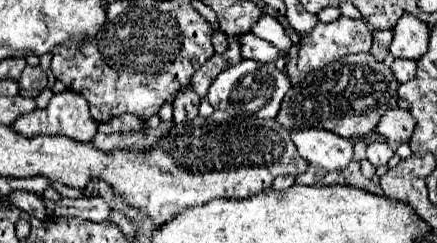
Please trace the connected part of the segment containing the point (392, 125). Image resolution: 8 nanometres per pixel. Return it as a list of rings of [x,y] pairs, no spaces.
[[[392,108],[384,112],[384,118],[376,124],[376,132],[382,134],[388,142],[408,142],[414,130],[414,118],[408,110]]]

